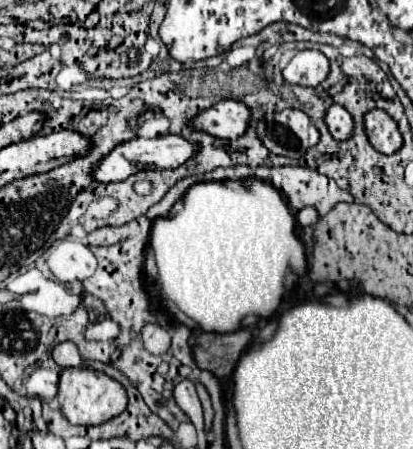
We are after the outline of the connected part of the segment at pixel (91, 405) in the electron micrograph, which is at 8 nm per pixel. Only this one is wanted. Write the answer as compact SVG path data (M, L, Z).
M68 367L68 369L62 369L60 373L58 401L60 401L64 417L72 425L100 425L120 415L126 409L128 395L126 395L126 389L118 381L104 375L102 371L94 371L86 367L80 367L80 369Z

